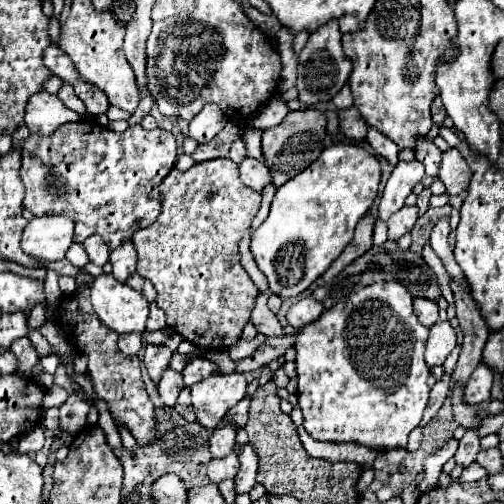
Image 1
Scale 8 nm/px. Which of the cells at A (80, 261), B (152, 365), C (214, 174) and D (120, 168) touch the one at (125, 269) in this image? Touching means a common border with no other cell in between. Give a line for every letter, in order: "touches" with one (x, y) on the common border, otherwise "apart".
A: apart
B: apart
C: touches (135, 253)
D: touches (121, 244)

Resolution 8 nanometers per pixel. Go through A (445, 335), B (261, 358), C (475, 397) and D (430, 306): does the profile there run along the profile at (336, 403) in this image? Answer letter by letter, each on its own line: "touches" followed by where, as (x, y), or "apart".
A: touches (425, 349)
B: touches (297, 338)
C: apart
D: touches (416, 315)

